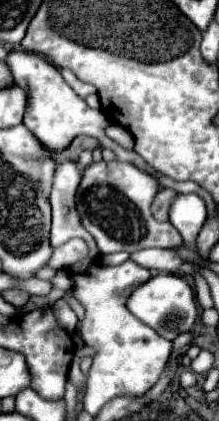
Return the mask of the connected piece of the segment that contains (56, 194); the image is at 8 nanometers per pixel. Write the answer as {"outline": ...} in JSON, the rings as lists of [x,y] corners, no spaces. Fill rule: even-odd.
{"outline":[[[58,163],[54,173],[54,183],[50,191],[52,205],[52,247],[66,243],[72,237],[80,237],[86,243],[92,241],[92,235],[78,223],[78,213],[74,207],[74,191],[78,189],[80,171],[76,163]]]}

